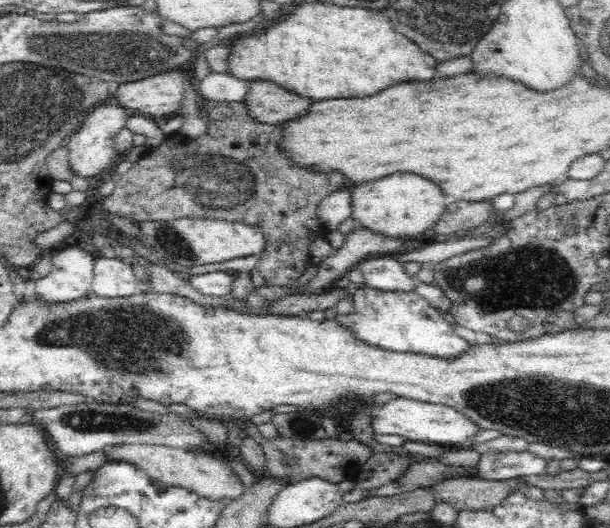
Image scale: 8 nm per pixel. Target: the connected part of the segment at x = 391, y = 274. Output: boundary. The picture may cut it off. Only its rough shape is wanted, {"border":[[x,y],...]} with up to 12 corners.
{"border":[[377,254],[357,266],[364,286],[411,292],[409,276],[395,256]]}

